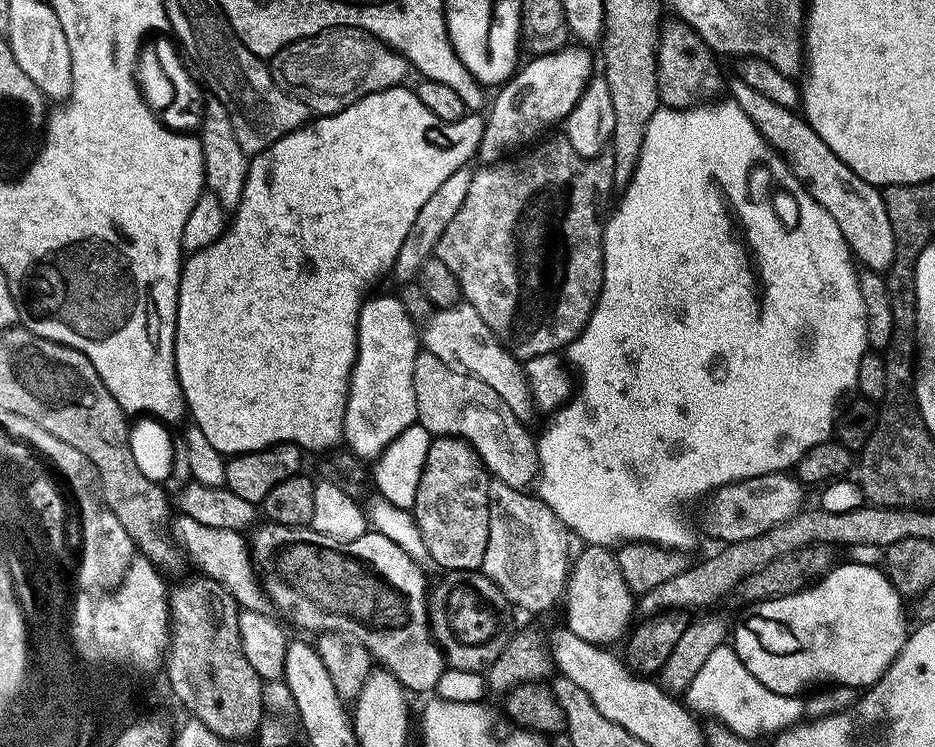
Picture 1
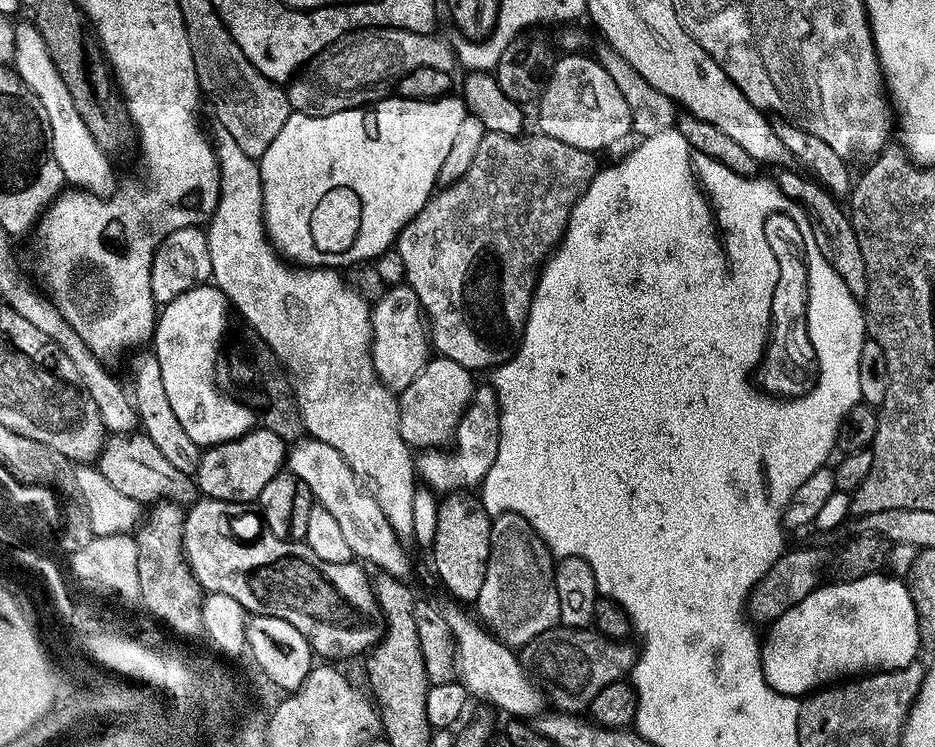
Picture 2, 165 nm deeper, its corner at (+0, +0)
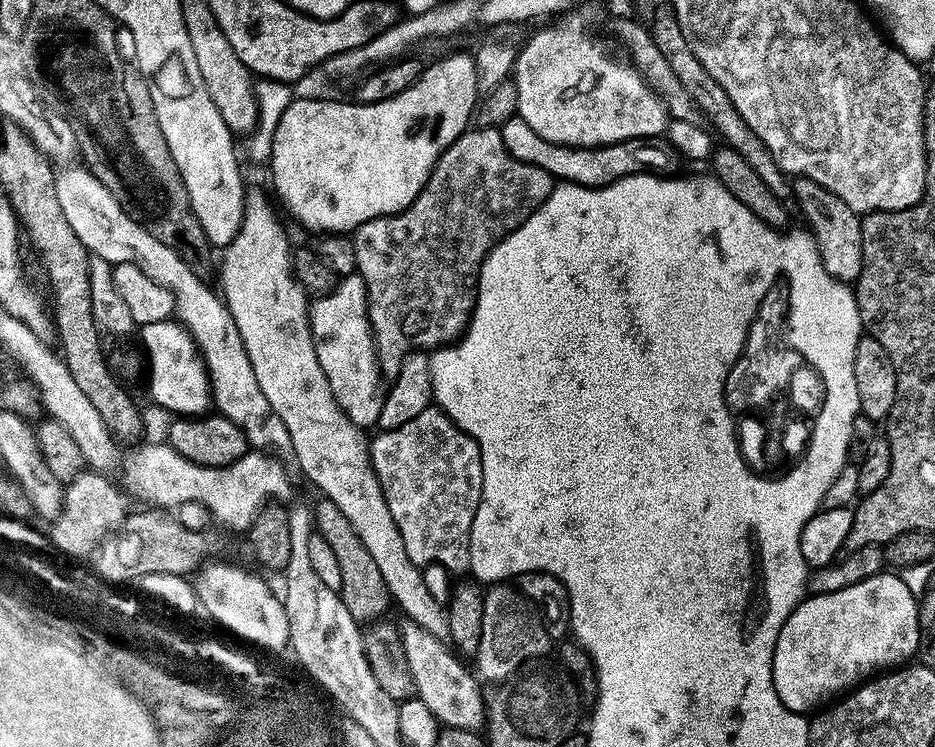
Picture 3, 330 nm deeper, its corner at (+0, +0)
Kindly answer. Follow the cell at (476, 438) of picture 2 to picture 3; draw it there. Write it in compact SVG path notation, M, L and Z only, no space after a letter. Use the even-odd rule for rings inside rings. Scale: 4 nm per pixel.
M435 406L422 410L404 426L381 431L377 435L373 435L370 440L374 474L382 486L390 518L394 518L398 534L402 534L402 546L406 546L410 562L421 566L441 564L447 572L467 573L470 562L470 526L474 526L474 514L482 498L482 458L476 439L464 433L445 412Z

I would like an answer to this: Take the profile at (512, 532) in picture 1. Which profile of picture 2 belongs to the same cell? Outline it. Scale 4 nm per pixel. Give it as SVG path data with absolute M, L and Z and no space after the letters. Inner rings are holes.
M503 512L501 516L495 517L492 522L490 542L492 545L482 582L482 594L478 594L478 598L474 601L474 608L480 611L479 619L491 629L497 640L501 640L513 650L520 650L523 644L524 647L531 645L532 640L538 638L538 634L560 624L554 557L540 541L539 534L533 530L530 522L522 518L522 514Z

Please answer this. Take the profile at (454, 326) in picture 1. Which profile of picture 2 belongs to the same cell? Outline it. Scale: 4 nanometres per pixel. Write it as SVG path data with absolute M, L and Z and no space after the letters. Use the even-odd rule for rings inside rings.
M392 286L387 291L372 310L372 365L383 384L392 393L401 394L428 364L430 325L414 289Z

